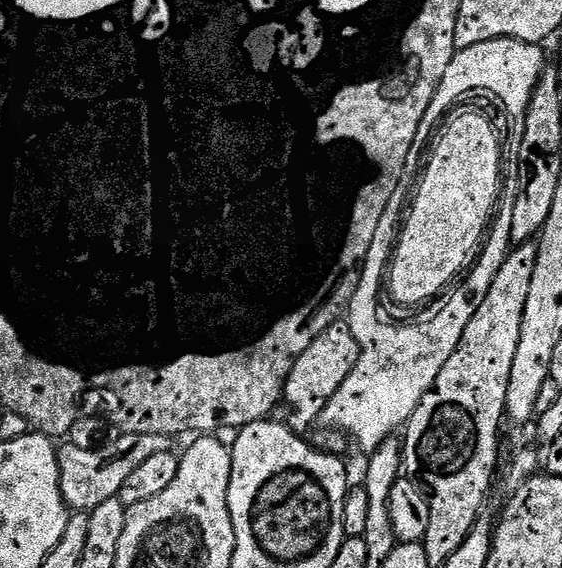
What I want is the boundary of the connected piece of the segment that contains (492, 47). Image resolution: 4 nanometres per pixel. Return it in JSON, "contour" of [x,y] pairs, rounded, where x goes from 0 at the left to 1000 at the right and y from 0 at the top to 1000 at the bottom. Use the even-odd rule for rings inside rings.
{"contour":[[[888,69],[856,74],[833,86],[811,90],[799,109],[801,127],[849,127],[838,134],[842,148],[877,151],[891,169],[899,169],[897,187],[906,187],[911,206],[936,206],[938,190],[945,185],[945,167],[959,148],[959,137],[970,125],[966,114],[966,85],[957,77],[936,77],[913,69]]]}

